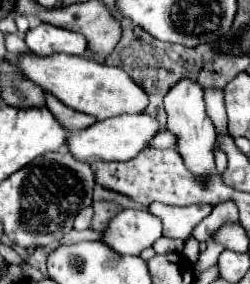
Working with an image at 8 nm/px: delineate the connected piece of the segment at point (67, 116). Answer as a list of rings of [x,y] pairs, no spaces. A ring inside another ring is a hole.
[[[46,94],[46,106],[54,114],[54,118],[58,118],[62,126],[66,126],[68,134],[74,132],[74,130],[78,130],[78,128],[86,128],[86,126],[90,126],[90,124],[96,122],[94,116],[88,116],[88,114],[82,114],[82,112],[74,112],[72,108],[64,106],[62,102],[58,102],[50,94]]]

